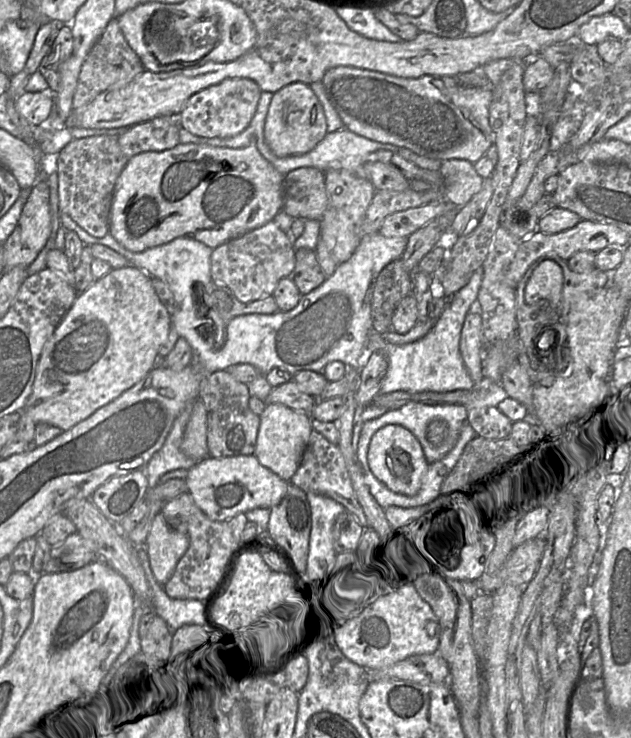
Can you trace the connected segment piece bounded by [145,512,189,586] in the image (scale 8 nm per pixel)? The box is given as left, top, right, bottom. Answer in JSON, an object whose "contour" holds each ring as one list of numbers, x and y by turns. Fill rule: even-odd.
{"contour":[[158,513,153,519,145,550,153,575,160,585,164,586,173,576,177,563,188,547,188,537,172,530,162,513]]}

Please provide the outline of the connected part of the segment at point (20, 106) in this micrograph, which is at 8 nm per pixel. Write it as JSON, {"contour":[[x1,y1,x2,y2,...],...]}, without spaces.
{"contour":[[23,91,16,99,15,106,28,123,45,125,52,115,54,100,56,100,54,91]]}

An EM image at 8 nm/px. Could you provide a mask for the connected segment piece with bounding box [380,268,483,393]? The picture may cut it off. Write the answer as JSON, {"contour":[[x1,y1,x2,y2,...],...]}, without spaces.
{"contour":[[482,268,476,270,468,283,453,294,439,318,434,315,434,304,426,321,417,321,407,333,399,334,392,328,382,336,388,342,385,353,388,370,380,393,402,392,452,392,475,387,460,352,460,338,467,313,474,307,483,279]]}

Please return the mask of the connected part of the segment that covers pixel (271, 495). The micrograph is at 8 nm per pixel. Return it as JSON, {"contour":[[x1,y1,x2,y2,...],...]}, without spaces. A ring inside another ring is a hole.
{"contour":[[254,454,207,457,188,471,185,481,197,507,213,521,229,520,257,508,271,509,281,502,290,483,262,466]]}

